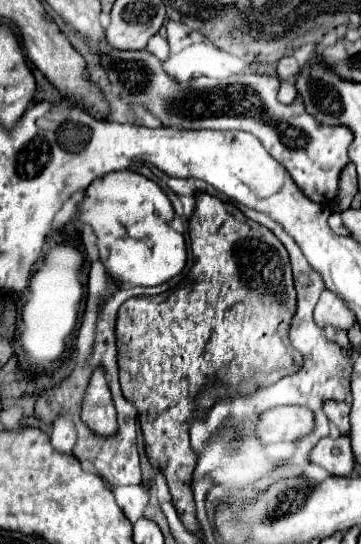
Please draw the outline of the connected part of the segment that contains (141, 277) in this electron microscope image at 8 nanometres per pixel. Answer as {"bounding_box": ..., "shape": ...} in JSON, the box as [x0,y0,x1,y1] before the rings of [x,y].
{"bounding_box":[78,170,186,286],"shape":[[[116,170],[116,172],[110,172],[110,174],[106,174],[106,176],[94,180],[94,182],[88,186],[86,196],[84,196],[84,202],[82,202],[80,208],[78,208],[78,220],[80,220],[82,224],[90,224],[90,226],[94,228],[96,236],[98,236],[100,258],[102,258],[102,262],[104,262],[108,274],[110,274],[118,284],[122,284],[122,286],[128,286],[128,284],[134,284],[134,286],[158,286],[158,284],[168,282],[170,278],[174,278],[176,274],[180,274],[180,272],[184,270],[184,266],[186,266],[186,242],[184,242],[184,236],[178,234],[178,232],[170,226],[170,220],[172,220],[172,218],[174,218],[174,208],[172,208],[168,196],[166,196],[166,192],[164,192],[156,182],[148,180],[148,178],[142,176],[140,172],[132,172],[132,170]]]}

